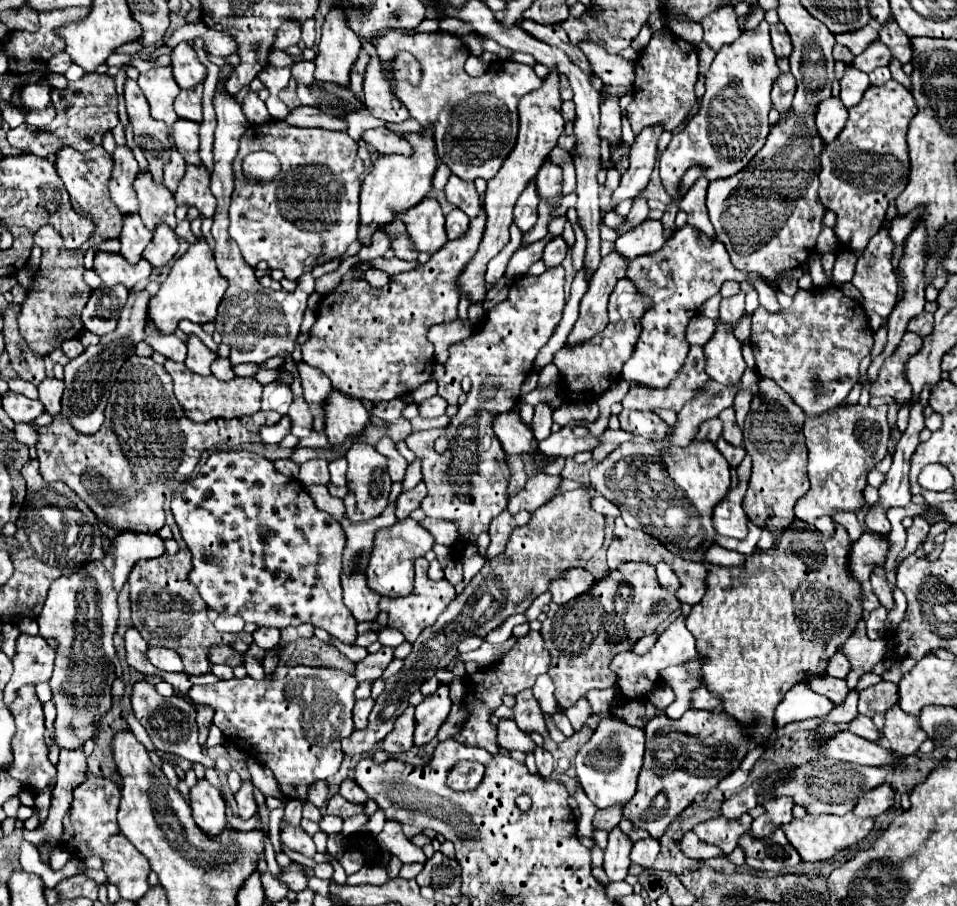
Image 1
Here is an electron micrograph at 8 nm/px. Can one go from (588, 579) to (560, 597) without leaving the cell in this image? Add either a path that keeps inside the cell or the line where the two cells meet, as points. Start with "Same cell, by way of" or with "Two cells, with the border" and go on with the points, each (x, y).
Same cell, by way of (573, 586)

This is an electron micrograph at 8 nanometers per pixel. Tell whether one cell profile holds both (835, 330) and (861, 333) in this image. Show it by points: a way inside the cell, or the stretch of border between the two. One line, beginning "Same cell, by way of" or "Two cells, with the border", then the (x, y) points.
Same cell, by way of (840, 342)

